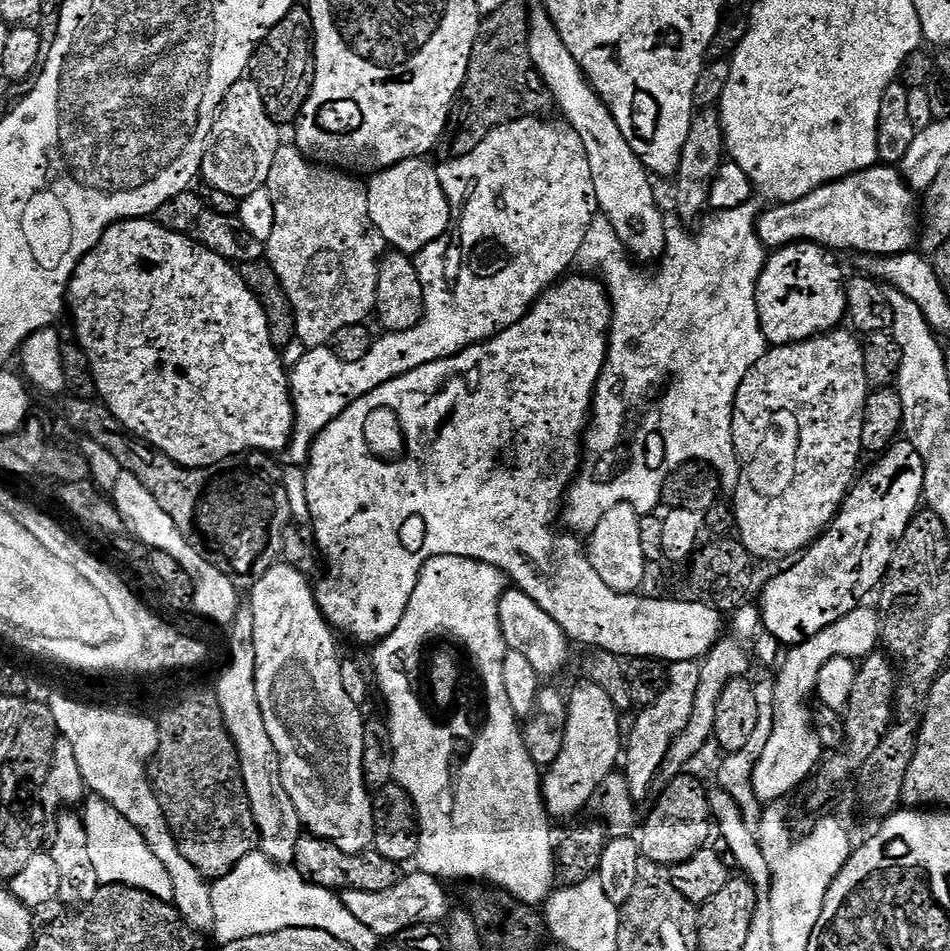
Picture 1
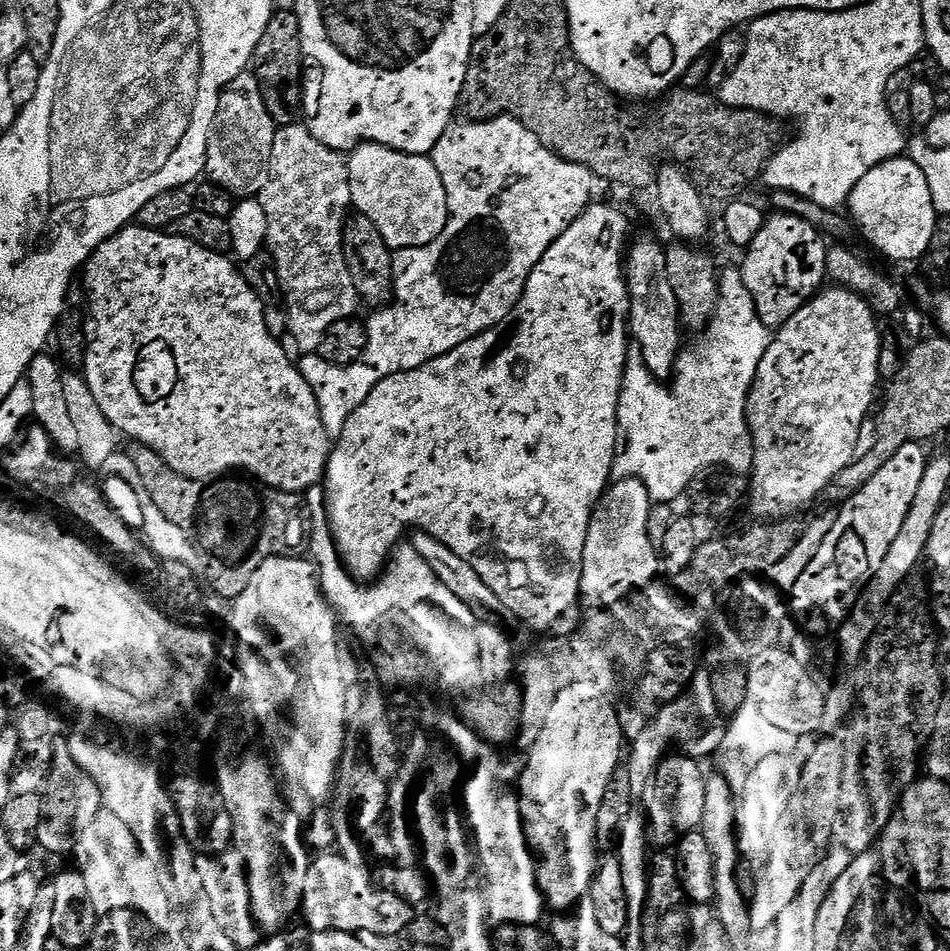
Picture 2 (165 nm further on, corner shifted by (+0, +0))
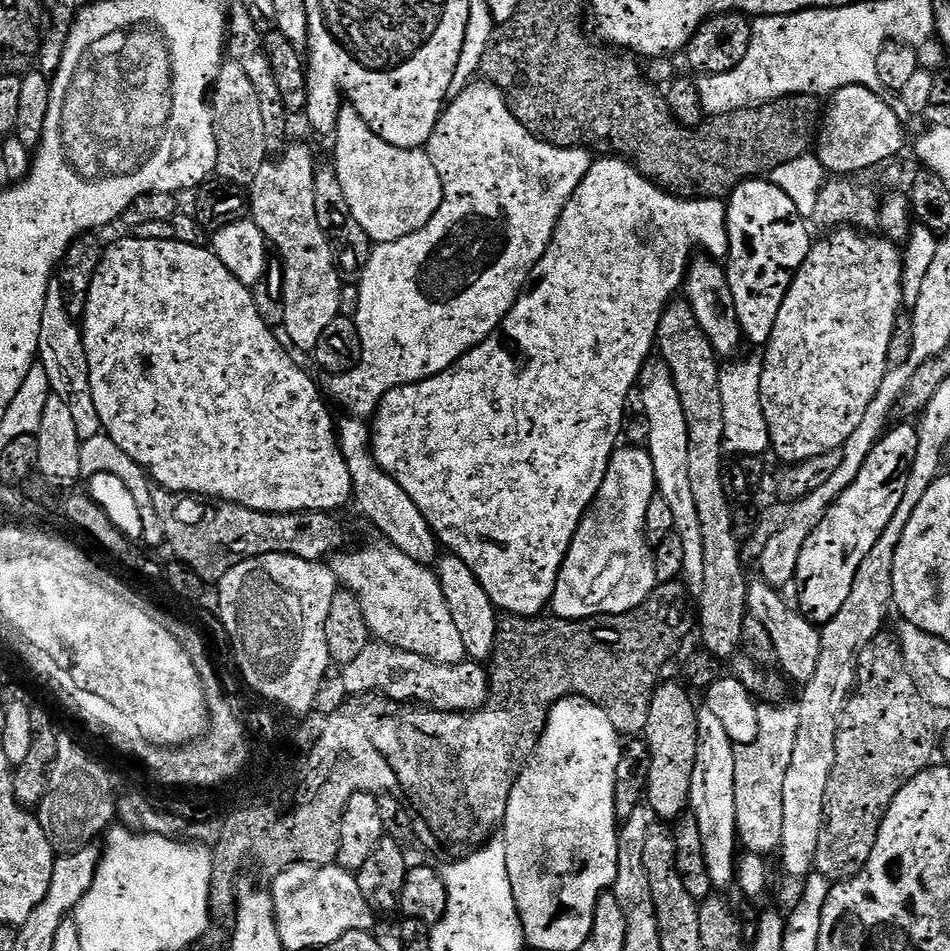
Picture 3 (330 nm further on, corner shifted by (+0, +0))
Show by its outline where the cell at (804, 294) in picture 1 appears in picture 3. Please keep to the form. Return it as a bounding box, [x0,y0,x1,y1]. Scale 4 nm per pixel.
[726,179,814,345]

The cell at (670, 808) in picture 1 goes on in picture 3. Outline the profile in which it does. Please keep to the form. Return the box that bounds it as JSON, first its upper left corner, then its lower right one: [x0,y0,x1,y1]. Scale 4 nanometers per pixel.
[643,682,700,822]

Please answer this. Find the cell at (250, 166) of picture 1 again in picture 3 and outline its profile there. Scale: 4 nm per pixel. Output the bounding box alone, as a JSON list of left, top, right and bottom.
[210,62,270,186]

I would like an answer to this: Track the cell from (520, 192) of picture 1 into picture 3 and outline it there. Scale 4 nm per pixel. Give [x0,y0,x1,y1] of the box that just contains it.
[331,82,594,418]

